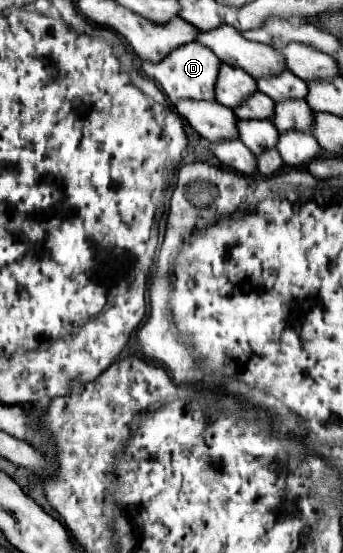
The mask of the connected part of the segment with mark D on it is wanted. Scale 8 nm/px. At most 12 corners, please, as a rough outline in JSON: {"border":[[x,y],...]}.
{"border":[[191,42],[143,62],[171,104],[215,100],[211,48]]}

